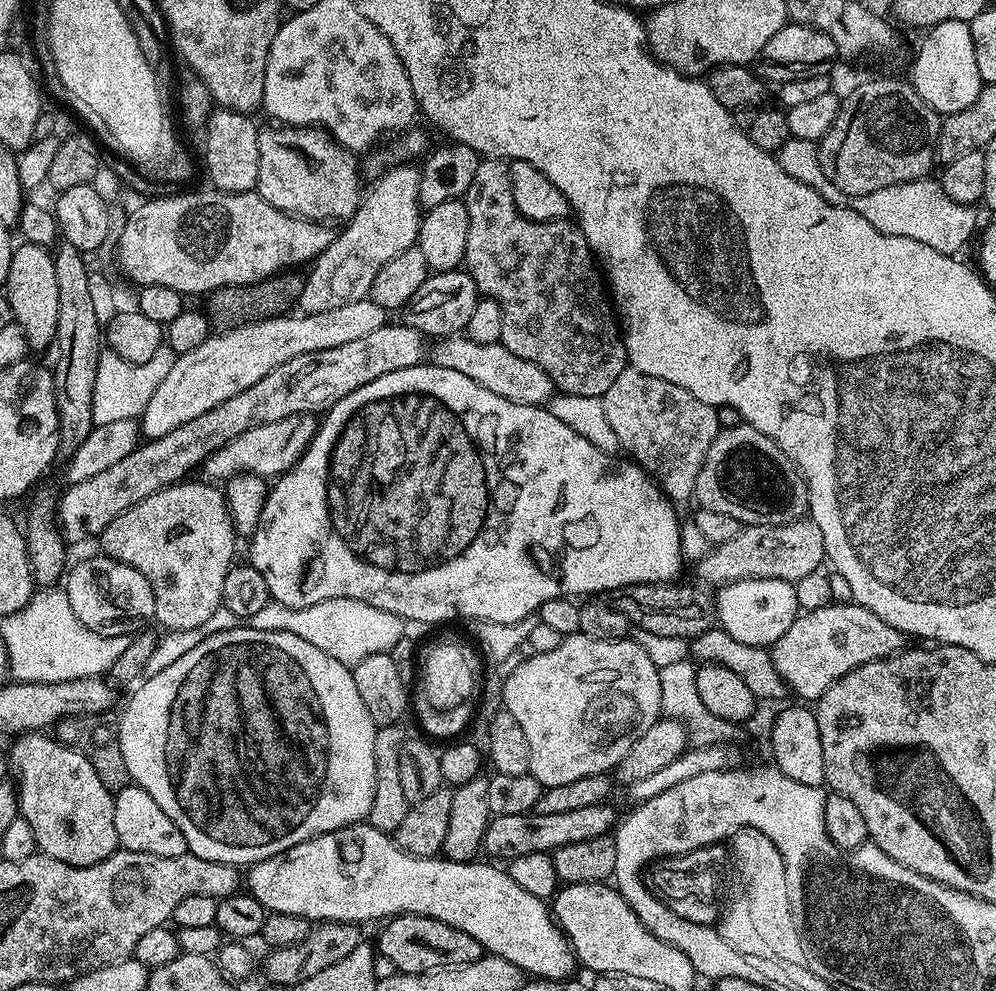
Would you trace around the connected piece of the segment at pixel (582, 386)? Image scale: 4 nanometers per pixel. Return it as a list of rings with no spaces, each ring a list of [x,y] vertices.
[[[481,159],[478,170],[474,173],[474,179],[471,180],[462,199],[466,206],[466,214],[470,214],[470,230],[466,234],[466,254],[464,255],[463,267],[474,278],[477,293],[489,300],[496,300],[498,306],[502,306],[502,338],[500,343],[506,346],[506,350],[518,354],[518,358],[526,358],[526,362],[534,362],[538,366],[542,366],[542,370],[552,379],[553,389],[559,390],[563,395],[604,397],[606,390],[610,390],[610,385],[618,379],[618,374],[622,374],[622,370],[629,367],[628,355],[624,349],[624,338],[618,323],[618,316],[614,311],[613,301],[606,291],[601,269],[598,267],[590,246],[584,235],[581,234],[579,227],[568,218],[563,220],[531,220],[522,215],[514,206],[514,194],[510,186],[508,164],[503,160]]]

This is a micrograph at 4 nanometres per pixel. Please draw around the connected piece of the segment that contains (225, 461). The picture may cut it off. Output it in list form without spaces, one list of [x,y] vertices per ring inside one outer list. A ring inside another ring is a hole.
[[[303,412],[301,416],[291,416],[282,418],[278,422],[254,426],[238,434],[238,438],[226,442],[226,446],[222,446],[214,454],[210,454],[210,458],[204,460],[202,472],[205,472],[208,475],[205,477],[212,482],[225,482],[237,473],[279,478],[299,462],[300,455],[310,446],[317,427],[317,417],[311,412]]]

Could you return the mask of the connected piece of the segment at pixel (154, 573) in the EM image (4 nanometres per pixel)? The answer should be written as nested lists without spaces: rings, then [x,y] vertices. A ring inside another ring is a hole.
[[[192,482],[172,484],[168,488],[163,488],[154,494],[150,494],[150,498],[138,502],[130,510],[126,510],[122,514],[118,514],[118,518],[114,518],[114,522],[110,522],[110,526],[106,526],[106,530],[102,530],[102,534],[98,537],[98,544],[100,544],[99,551],[103,553],[103,555],[109,556],[111,560],[119,560],[125,569],[133,568],[134,571],[140,572],[141,578],[149,584],[147,587],[150,589],[150,595],[154,598],[154,602],[156,603],[155,623],[157,625],[161,624],[164,630],[168,632],[194,630],[198,626],[202,626],[202,622],[206,622],[206,618],[210,618],[210,614],[214,614],[216,609],[221,607],[222,582],[226,582],[226,574],[229,568],[233,567],[234,559],[232,560],[232,555],[235,554],[236,543],[238,543],[238,537],[232,525],[231,514],[228,513],[225,493],[212,482],[203,482],[204,484],[188,483]]]

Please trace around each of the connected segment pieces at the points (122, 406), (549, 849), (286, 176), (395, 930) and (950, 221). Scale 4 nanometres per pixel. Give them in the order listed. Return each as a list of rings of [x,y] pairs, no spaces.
[[[166,344],[158,348],[157,353],[150,358],[150,361],[141,365],[130,364],[108,349],[101,351],[91,411],[93,425],[106,425],[111,422],[136,420],[143,417],[150,398],[154,398],[154,391],[158,390],[162,380],[170,374],[176,358],[177,354]]]
[[[602,803],[598,806],[585,806],[583,810],[569,810],[566,814],[538,814],[533,810],[526,814],[492,816],[484,834],[483,855],[488,855],[485,857],[496,862],[511,862],[522,854],[551,854],[562,846],[570,846],[570,842],[586,842],[590,838],[609,835],[618,823],[618,815],[608,807],[607,803]]]
[[[268,126],[258,136],[258,178],[255,191],[270,206],[301,220],[347,222],[362,199],[357,157],[337,144],[323,128]]]
[[[394,916],[384,926],[380,932],[378,952],[396,967],[393,969],[397,973],[422,974],[434,968],[462,966],[466,962],[478,962],[478,958],[485,955],[484,947],[470,938],[470,934],[462,934],[462,930],[454,930],[454,926],[446,926],[446,922],[438,922],[434,918]]]
[[[936,178],[882,186],[882,190],[851,197],[850,207],[858,214],[862,214],[862,218],[866,218],[866,222],[870,222],[874,230],[882,230],[882,234],[898,238],[914,238],[914,242],[926,242],[926,246],[947,256],[960,254],[964,243],[972,235],[973,239],[978,232],[977,209],[970,204],[954,202],[954,198],[946,194],[946,190]]]

